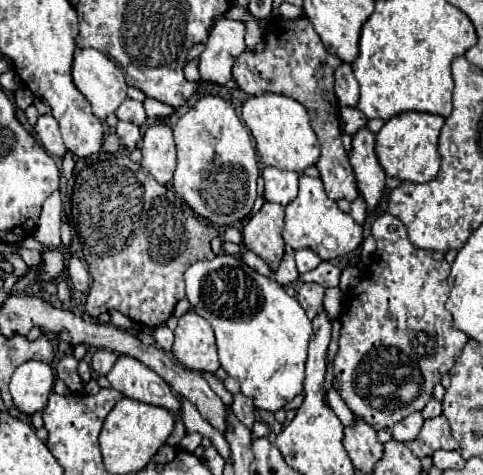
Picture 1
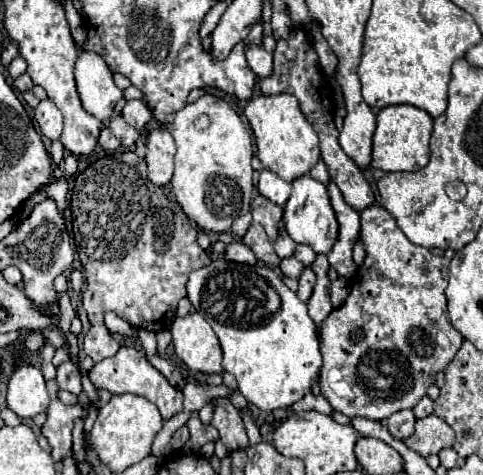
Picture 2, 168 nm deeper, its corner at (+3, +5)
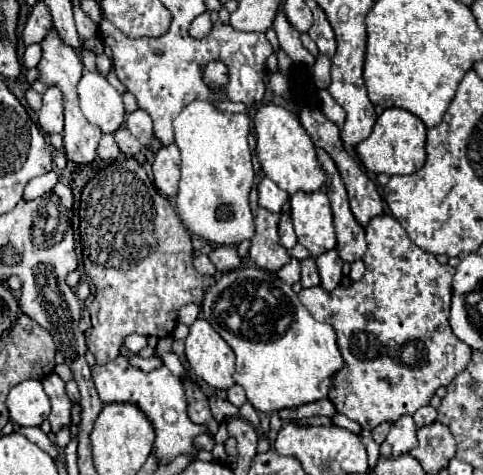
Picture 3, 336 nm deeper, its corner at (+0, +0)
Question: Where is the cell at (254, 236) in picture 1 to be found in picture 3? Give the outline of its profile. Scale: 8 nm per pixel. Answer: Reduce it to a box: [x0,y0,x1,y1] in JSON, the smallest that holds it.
[249,209,291,271]

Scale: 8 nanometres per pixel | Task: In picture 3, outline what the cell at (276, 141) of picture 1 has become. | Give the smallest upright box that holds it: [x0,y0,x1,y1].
[255,105,325,195]

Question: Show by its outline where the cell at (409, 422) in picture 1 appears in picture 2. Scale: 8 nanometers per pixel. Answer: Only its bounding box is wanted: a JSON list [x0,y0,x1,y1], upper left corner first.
[388,410,416,440]

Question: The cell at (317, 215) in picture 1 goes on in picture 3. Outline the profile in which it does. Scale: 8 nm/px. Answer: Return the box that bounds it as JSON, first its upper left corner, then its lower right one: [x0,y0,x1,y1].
[291,191,335,257]

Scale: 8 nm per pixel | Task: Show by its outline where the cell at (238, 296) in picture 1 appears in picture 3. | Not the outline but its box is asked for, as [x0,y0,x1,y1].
[201,267,345,413]

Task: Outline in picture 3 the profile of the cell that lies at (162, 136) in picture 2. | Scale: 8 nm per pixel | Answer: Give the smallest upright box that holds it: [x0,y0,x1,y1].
[153,145,181,197]

